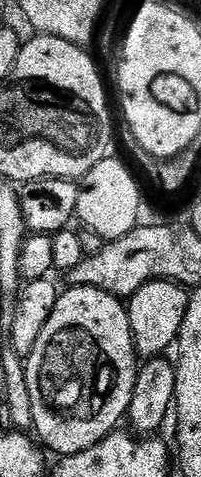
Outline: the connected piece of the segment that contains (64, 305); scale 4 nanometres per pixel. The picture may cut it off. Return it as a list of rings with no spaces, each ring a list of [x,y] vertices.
[[[68,286],[61,293],[58,304],[54,304],[54,312],[50,312],[50,320],[46,320],[46,328],[42,328],[42,336],[38,336],[38,344],[34,344],[34,352],[30,352],[23,366],[28,406],[32,409],[32,426],[37,434],[35,437],[45,447],[48,445],[56,456],[94,448],[94,444],[119,427],[116,425],[120,421],[123,423],[127,419],[130,400],[134,396],[138,355],[127,305],[93,286]]]

